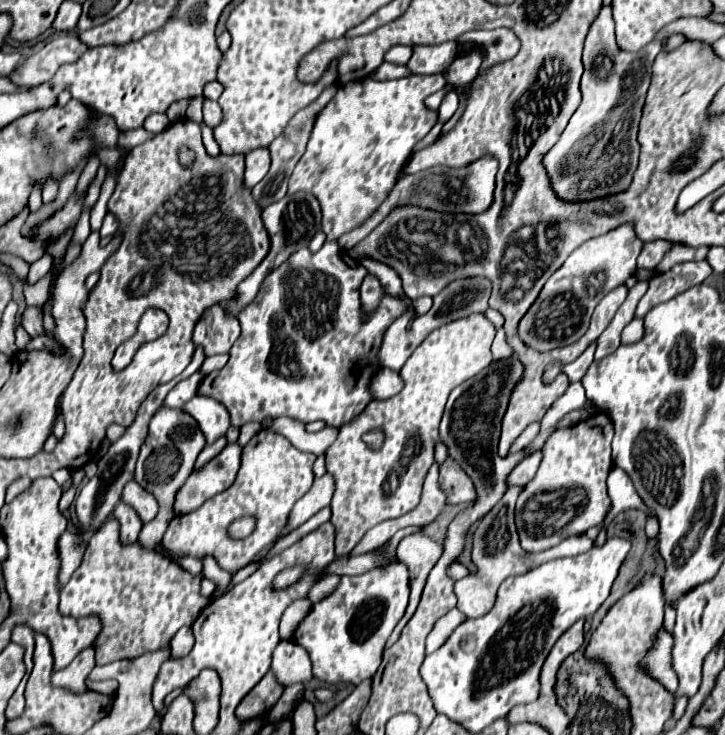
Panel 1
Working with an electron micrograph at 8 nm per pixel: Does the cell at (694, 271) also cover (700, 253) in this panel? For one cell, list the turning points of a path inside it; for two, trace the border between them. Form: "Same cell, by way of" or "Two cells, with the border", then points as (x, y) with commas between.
Two cells, with the border (657, 272), (663, 273), (669, 271), (671, 268), (673, 268), (673, 266), (676, 266), (677, 264), (686, 261), (703, 261), (705, 259)

